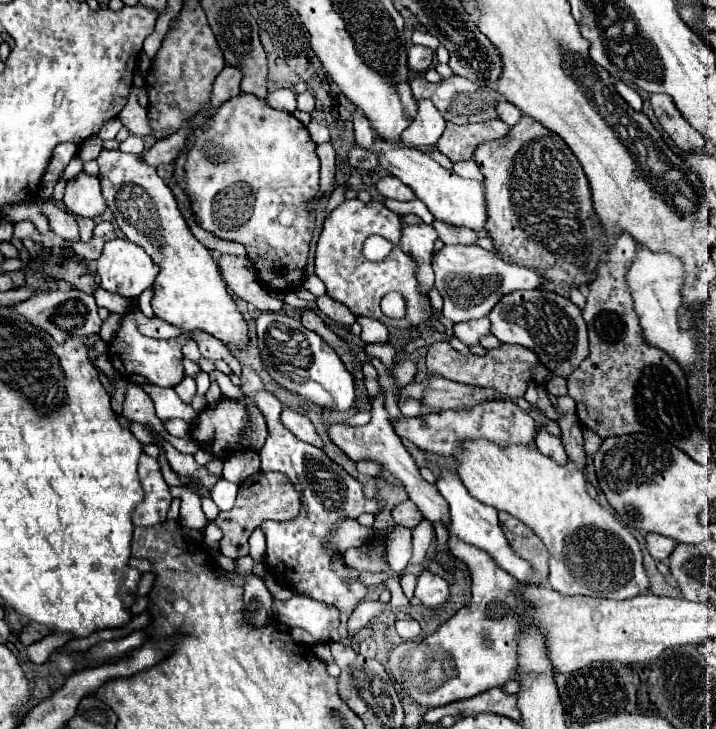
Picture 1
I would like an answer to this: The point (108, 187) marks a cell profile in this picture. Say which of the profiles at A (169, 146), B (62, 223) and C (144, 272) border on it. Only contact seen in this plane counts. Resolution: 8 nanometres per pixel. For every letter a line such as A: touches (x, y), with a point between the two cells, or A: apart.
A: touches (147, 163)
B: apart
C: touches (148, 256)

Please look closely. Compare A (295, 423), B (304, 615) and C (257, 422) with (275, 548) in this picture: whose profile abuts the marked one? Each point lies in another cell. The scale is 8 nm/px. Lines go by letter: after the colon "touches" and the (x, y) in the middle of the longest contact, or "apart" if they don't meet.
A: touches (294, 434)
B: touches (319, 600)
C: touches (266, 426)

